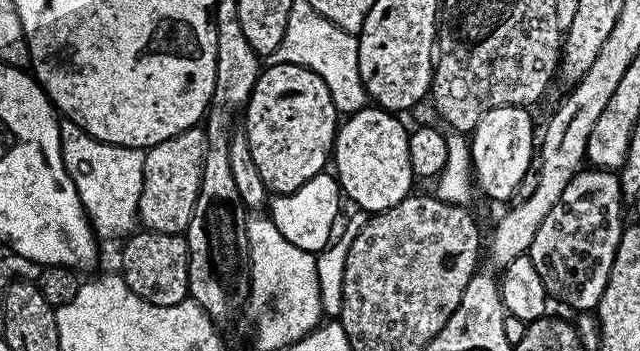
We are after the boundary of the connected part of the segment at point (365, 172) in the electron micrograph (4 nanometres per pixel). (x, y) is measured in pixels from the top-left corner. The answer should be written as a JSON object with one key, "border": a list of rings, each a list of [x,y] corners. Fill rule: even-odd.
{"border":[[[367,107],[349,114],[334,135],[333,172],[345,200],[359,205],[363,214],[373,215],[388,207],[396,207],[396,203],[411,196],[410,184],[415,184],[416,178],[408,159],[410,133],[398,120],[387,110]]]}

